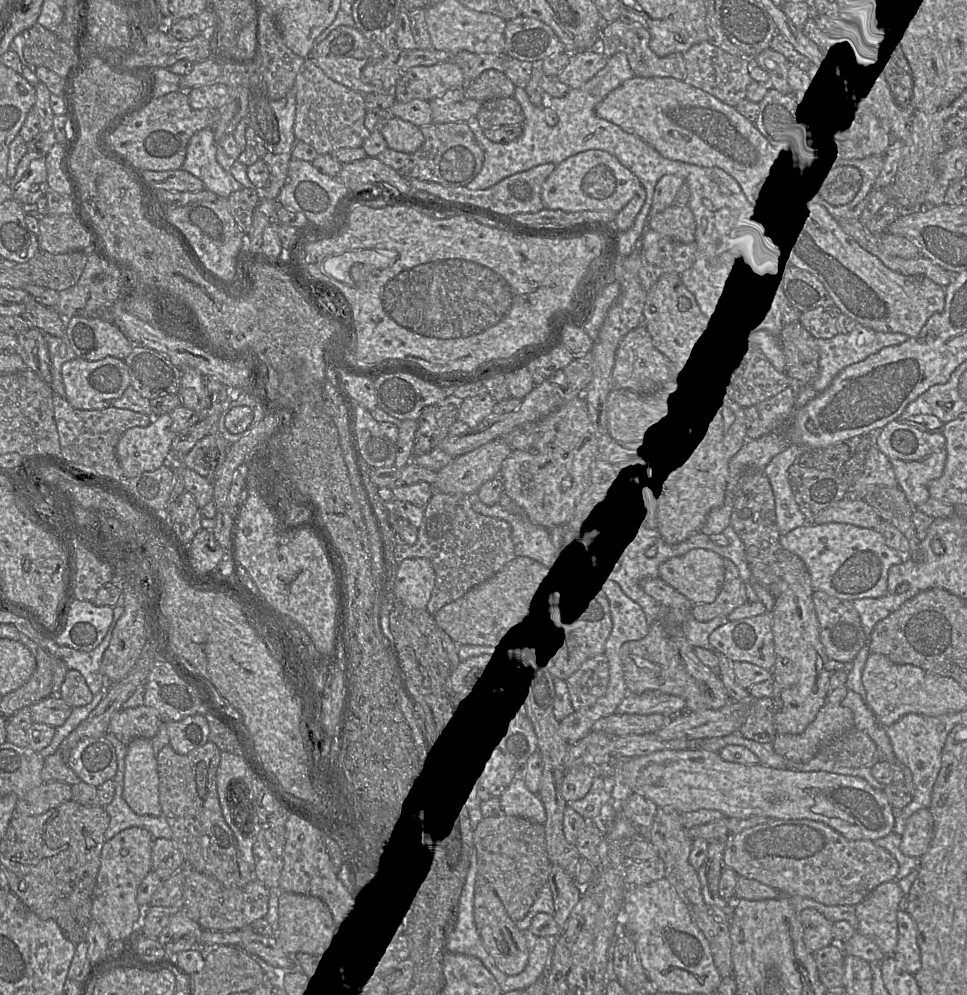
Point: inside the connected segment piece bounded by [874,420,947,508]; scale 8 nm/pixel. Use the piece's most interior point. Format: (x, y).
(918, 458)

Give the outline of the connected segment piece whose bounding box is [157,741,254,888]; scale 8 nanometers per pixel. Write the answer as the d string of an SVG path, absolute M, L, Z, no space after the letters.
M211 741L184 755L176 753L171 745L163 747L157 754L159 802L186 866L216 878L226 888L240 888L254 879L254 871L241 858L220 806L216 773L221 752Z

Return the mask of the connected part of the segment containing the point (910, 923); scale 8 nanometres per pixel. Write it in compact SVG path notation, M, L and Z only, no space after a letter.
M904 908L897 913L897 925L897 945L892 956L903 971L914 976L921 968L921 955L916 924Z

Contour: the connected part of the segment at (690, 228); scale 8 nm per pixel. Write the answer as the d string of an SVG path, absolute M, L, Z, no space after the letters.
M673 203L665 210L650 216L648 228L682 243L695 241L696 222L688 205Z

